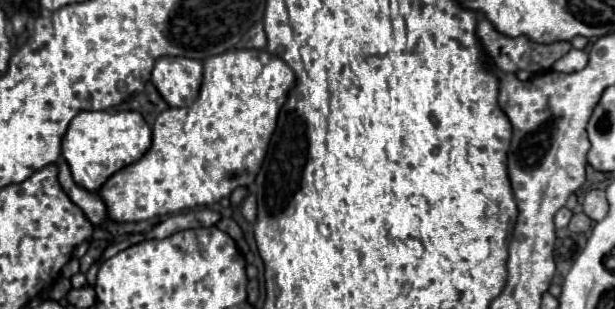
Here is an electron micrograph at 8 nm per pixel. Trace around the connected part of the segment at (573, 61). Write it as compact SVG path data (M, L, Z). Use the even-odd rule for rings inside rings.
M571 48L561 60L557 60L557 64L553 64L553 70L557 70L557 72L577 72L577 70L581 70L581 68L585 68L585 64L587 64L587 54L583 52L583 50L575 50L575 48Z

